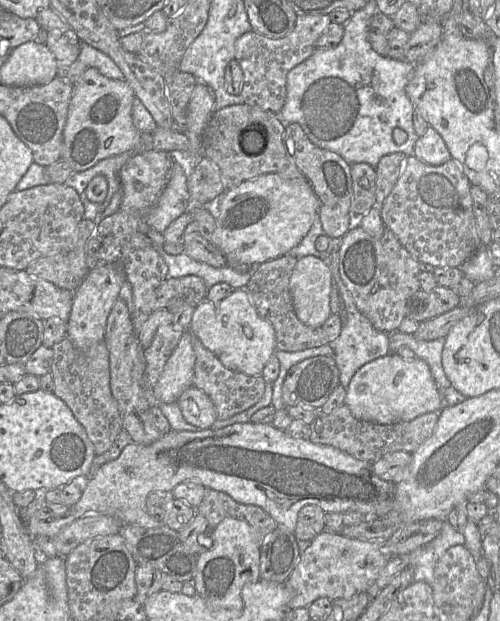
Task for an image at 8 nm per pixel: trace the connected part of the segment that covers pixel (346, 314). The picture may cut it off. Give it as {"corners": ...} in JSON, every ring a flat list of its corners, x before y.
{"corners":[[330,238,330,241,332,245,332,252,327,259,322,260,328,265,332,279,336,284,338,284,339,291,343,298,342,310,340,311,342,329,340,335,331,342,331,348,339,371,340,384,346,390,351,378,360,367,372,360,389,354,390,349,388,334,374,328,370,320,357,309,351,293,348,291,341,279,339,272,339,249,342,243,342,238,334,238,333,240]]}

